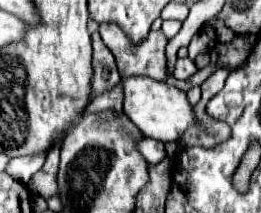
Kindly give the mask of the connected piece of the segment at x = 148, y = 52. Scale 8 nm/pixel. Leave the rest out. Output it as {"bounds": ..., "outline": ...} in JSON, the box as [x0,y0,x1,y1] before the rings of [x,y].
{"bounds":[99,24,167,80],"outline":[[[101,24],[99,32],[117,60],[121,78],[147,76],[153,80],[165,80],[167,38],[161,30],[150,30],[149,36],[139,46],[133,46],[117,24]]]}

